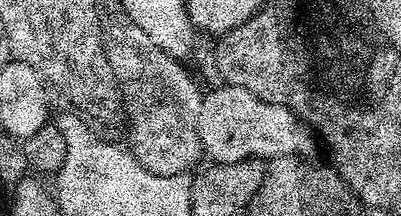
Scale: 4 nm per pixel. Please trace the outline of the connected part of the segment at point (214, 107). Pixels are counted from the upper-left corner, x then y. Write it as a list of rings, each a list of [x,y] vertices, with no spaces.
[[[220,87],[204,93],[197,123],[202,153],[210,156],[208,159],[212,163],[268,162],[274,156],[301,156],[312,150],[314,133],[293,113],[293,109],[261,100],[242,88]]]

